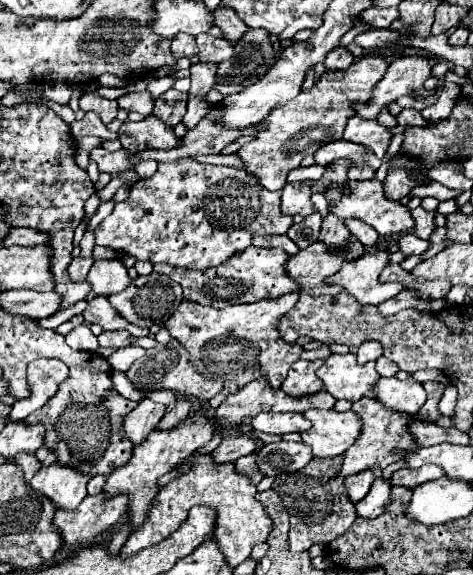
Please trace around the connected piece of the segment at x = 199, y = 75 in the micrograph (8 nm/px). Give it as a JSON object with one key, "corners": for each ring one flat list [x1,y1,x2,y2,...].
{"corners":[[192,64,190,66,190,72,192,72,192,88,190,88,190,94,202,94,206,96,212,86,214,86,214,80,216,80,216,64]]}

